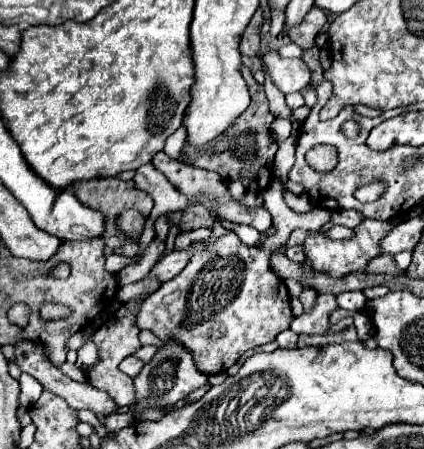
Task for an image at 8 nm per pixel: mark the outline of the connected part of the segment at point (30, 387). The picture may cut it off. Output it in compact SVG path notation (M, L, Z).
M23 373L23 375L19 377L19 385L21 385L21 405L23 405L23 407L33 405L33 403L39 399L41 391L43 391L41 383L37 383L37 379L33 379L33 377L27 375L27 373Z

